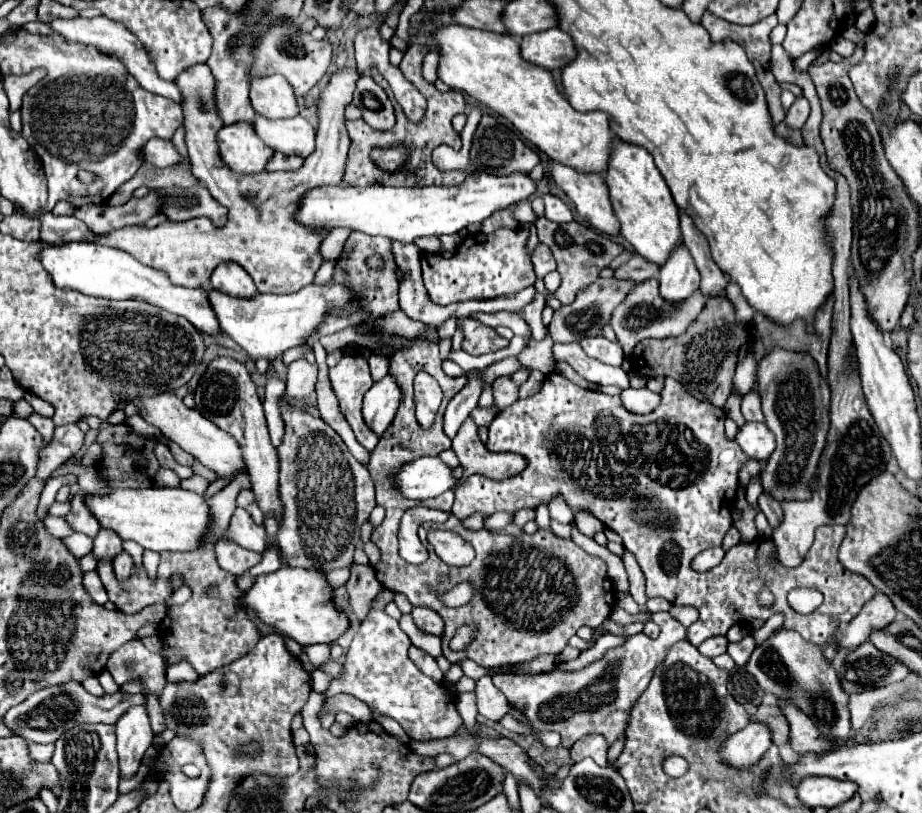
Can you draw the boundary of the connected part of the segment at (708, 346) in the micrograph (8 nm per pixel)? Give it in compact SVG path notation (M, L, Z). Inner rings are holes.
M708 299L704 311L686 329L686 333L666 339L644 339L642 359L648 369L644 371L644 375L646 377L670 375L678 379L686 387L686 391L698 401L708 401L714 407L722 409L732 391L732 377L738 361L738 351L748 341L748 335L744 331L746 327L740 327L732 319L722 319L722 317L734 317L734 307L730 305L730 301Z

